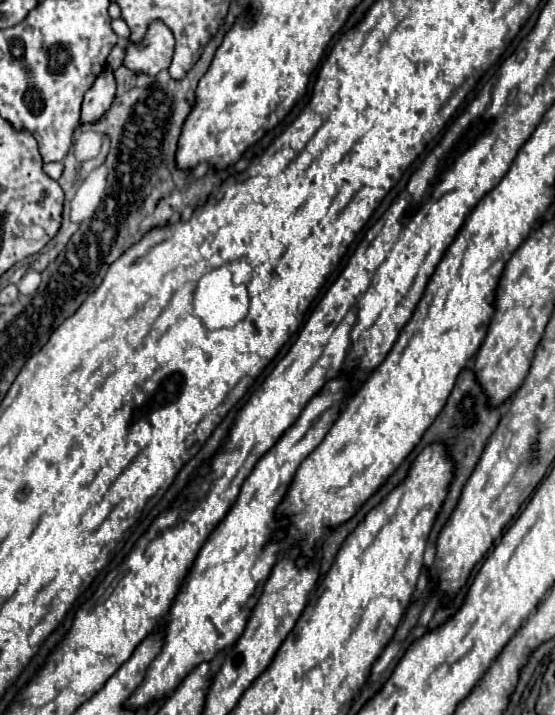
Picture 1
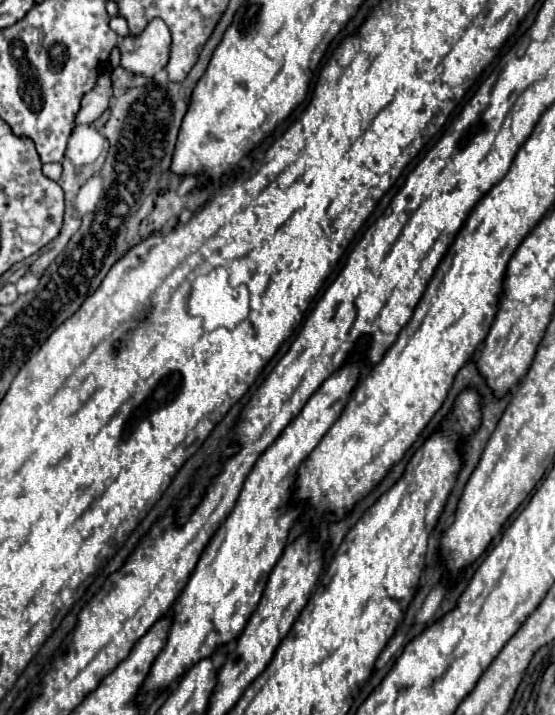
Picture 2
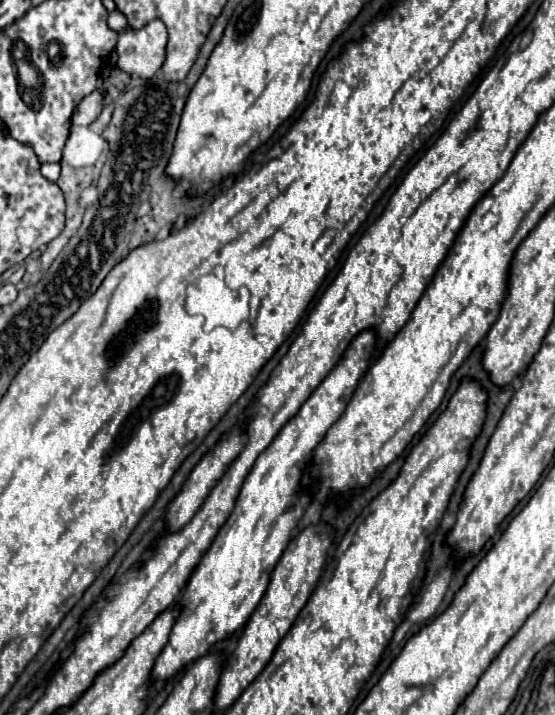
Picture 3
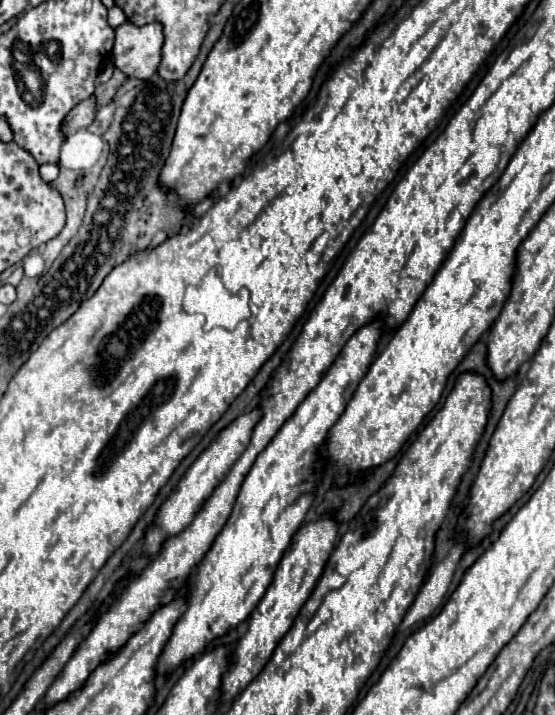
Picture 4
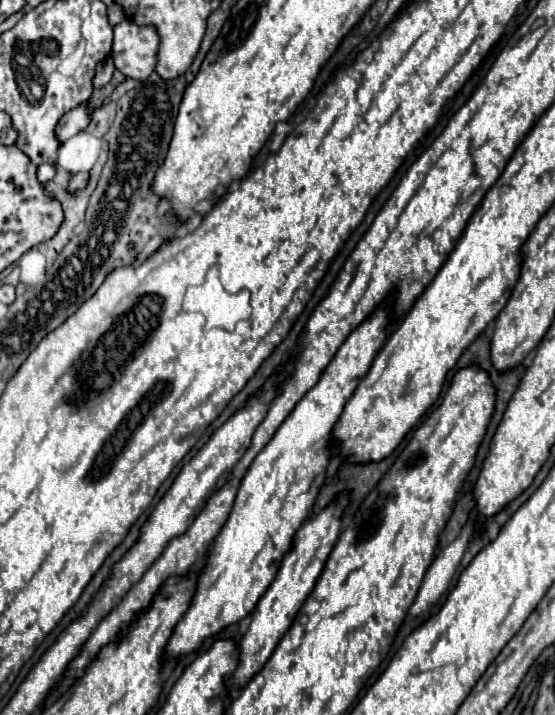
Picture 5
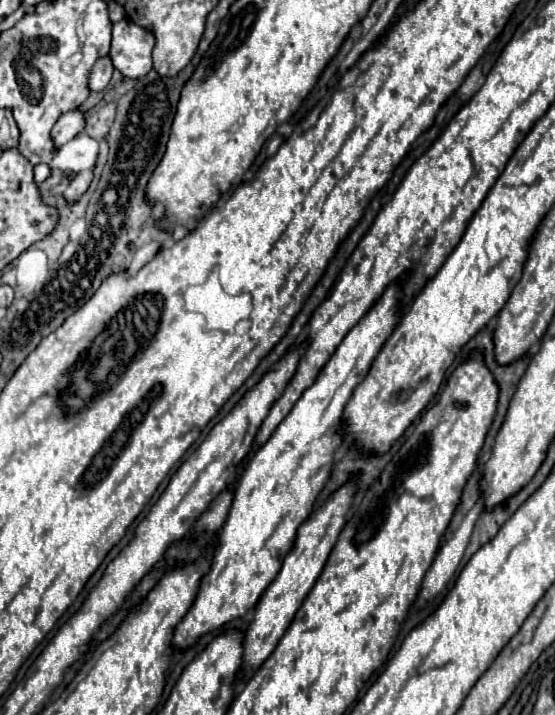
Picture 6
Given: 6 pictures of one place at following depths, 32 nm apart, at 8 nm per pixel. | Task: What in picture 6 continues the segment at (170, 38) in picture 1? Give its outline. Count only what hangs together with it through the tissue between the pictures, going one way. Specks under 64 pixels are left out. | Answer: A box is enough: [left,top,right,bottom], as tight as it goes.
[110,20,156,78]

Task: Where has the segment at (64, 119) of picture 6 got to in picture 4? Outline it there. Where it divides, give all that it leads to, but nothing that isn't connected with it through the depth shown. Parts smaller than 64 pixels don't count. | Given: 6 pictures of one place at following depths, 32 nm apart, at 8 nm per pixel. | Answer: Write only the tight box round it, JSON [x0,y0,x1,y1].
[64,94,98,136]

